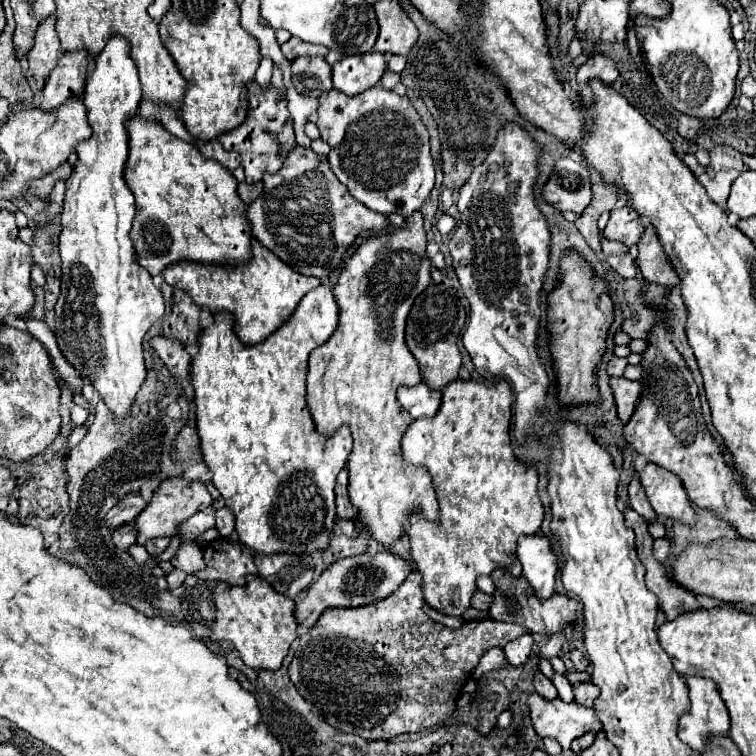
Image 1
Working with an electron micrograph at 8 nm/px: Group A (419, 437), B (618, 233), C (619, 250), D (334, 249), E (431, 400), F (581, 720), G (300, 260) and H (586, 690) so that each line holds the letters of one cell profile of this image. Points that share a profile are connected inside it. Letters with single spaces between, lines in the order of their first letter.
A
B
C
D G
E
F
H

